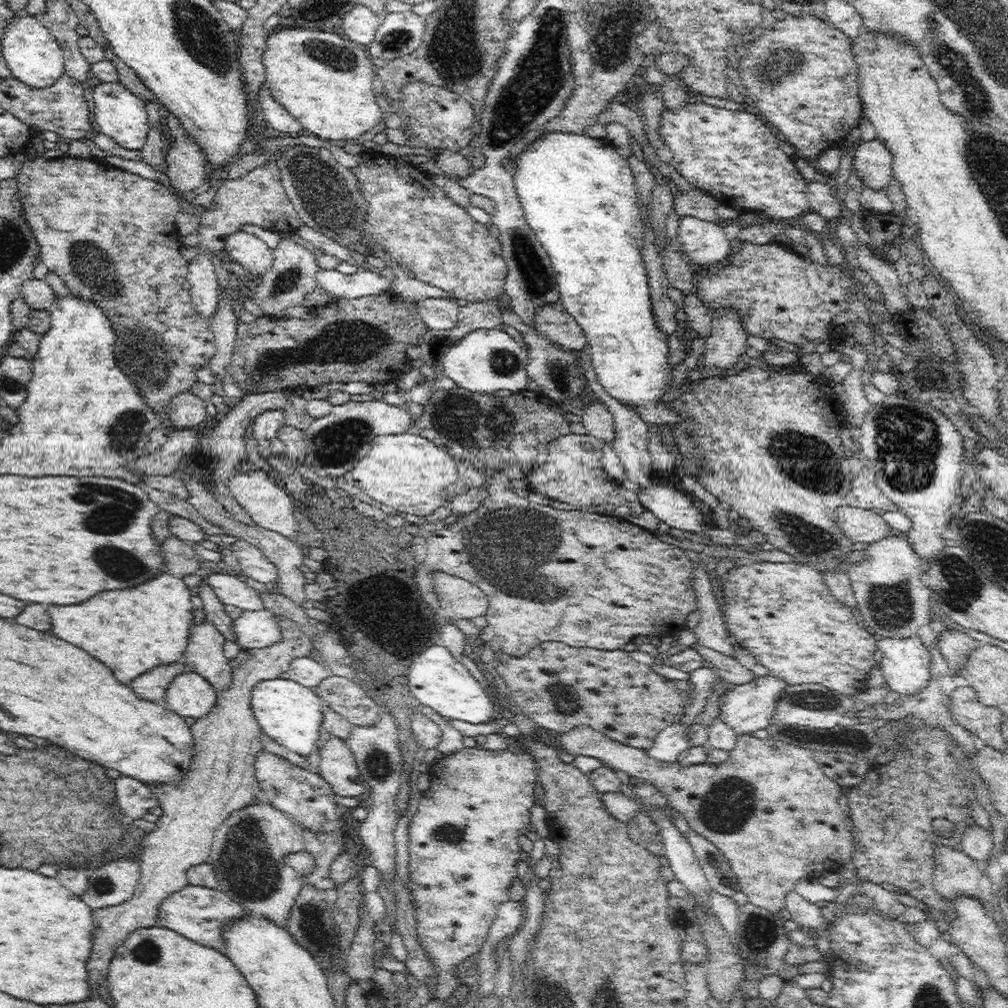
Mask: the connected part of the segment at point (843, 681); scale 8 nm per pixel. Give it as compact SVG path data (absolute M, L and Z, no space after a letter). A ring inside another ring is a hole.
M757 561L744 562L728 570L723 577L721 592L724 592L724 598L721 604L726 632L747 648L768 669L768 674L774 674L790 685L818 683L828 690L849 696L867 688L870 670L878 664L872 657L877 649L877 640L858 624L850 607L836 602L826 586L824 573L796 562Z

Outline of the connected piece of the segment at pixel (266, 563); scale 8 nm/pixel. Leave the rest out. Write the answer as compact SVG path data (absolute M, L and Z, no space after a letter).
M231 540L230 549L238 559L243 574L248 578L268 585L276 583L276 565L265 556L261 548L242 540Z

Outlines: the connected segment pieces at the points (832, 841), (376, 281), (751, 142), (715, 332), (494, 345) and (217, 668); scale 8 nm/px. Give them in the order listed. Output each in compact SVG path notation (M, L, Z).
M576 726L556 737L563 752L593 756L602 762L602 766L623 770L630 777L642 778L653 784L665 796L668 806L684 817L691 830L720 849L738 878L741 891L751 904L759 908L780 913L785 908L786 896L800 880L815 881L830 871L838 872L853 855L853 836L846 829L844 814L838 803L840 786L818 766L813 757L814 750L749 734L739 735L730 761L684 766L678 760L662 763L644 749L616 742L589 726Z
M359 268L352 275L343 274L336 269L320 269L316 278L317 286L326 290L331 298L346 299L389 292L392 282L384 274L365 268Z
M703 101L689 104L686 102L678 110L662 108L662 124L660 135L666 146L674 153L670 165L686 180L708 192L718 204L724 204L740 213L762 213L773 219L796 218L798 214L810 210L806 198L807 183L794 165L794 158L780 147L777 131L764 118L756 118L754 114L744 110L727 110L708 105Z
M733 308L713 311L712 334L705 340L703 358L697 366L728 370L742 361L746 352L746 331L741 318Z
M501 327L478 328L468 332L443 355L444 376L454 380L459 388L470 393L490 394L498 390L516 393L527 386L527 349L516 342Z
M206 619L192 626L183 654L187 669L206 679L217 692L230 688L233 676L229 658L223 653L225 642L222 633Z

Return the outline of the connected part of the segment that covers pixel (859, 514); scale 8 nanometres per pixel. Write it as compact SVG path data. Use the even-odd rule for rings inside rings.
M845 504L837 508L836 522L841 532L854 543L876 543L891 534L882 512L877 510Z

